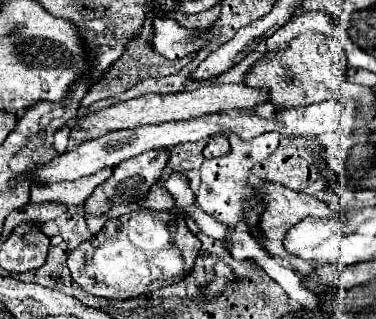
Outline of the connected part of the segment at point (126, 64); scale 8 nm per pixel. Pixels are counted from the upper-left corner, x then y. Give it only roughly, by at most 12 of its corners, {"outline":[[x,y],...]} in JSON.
{"outline":[[153,18],[89,88],[81,106],[117,96],[143,78],[177,74],[195,58],[167,60],[151,44]]}

